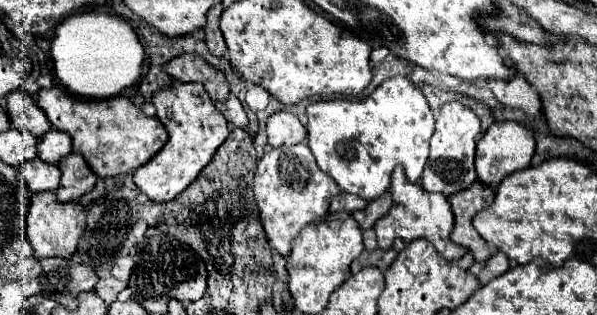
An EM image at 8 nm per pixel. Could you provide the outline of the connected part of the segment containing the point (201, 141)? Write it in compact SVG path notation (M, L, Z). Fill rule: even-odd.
M180 83L176 87L160 89L152 95L156 117L168 131L168 141L146 165L134 171L136 187L152 201L172 201L198 177L198 173L210 163L210 157L218 151L218 145L228 137L228 121L214 107L206 89L198 83Z

